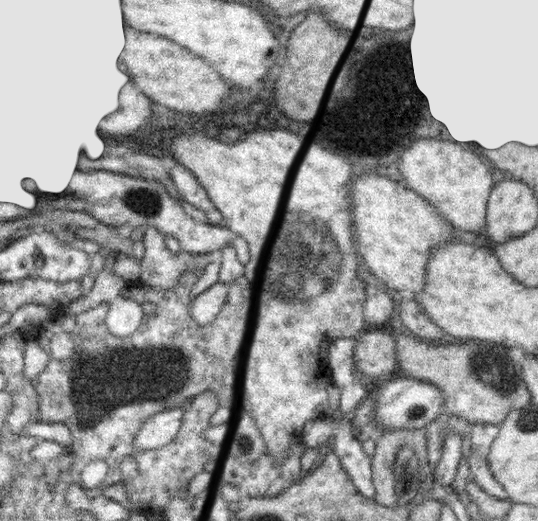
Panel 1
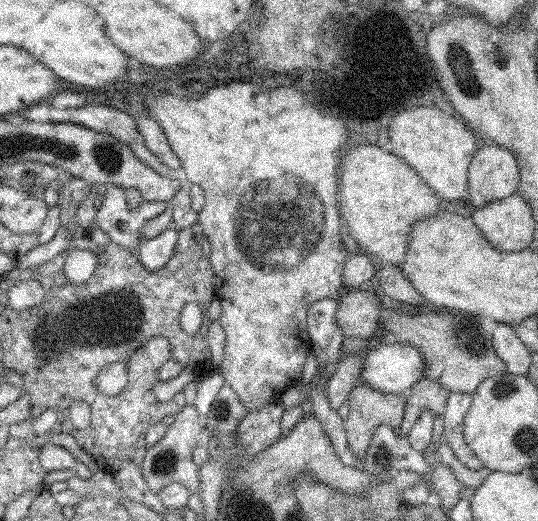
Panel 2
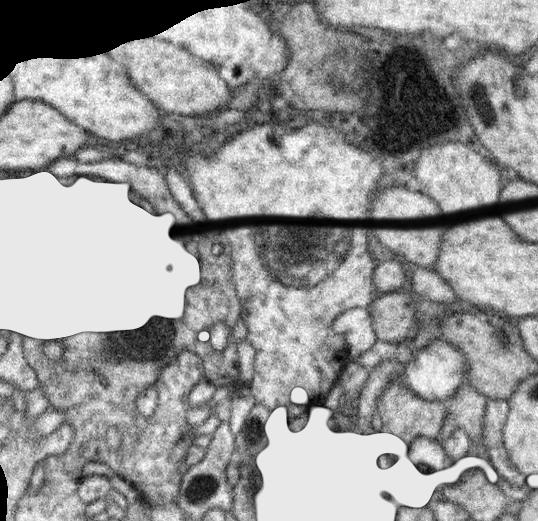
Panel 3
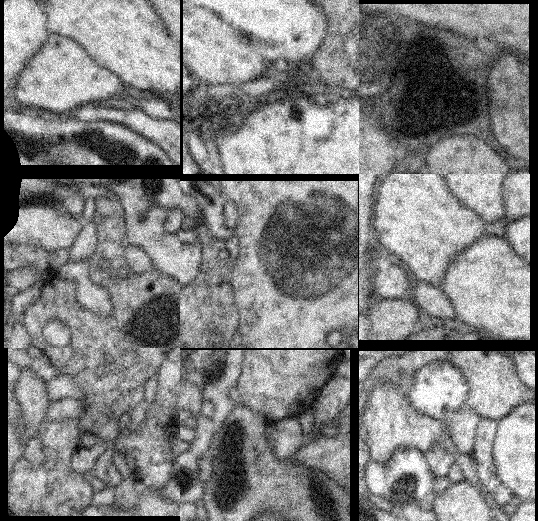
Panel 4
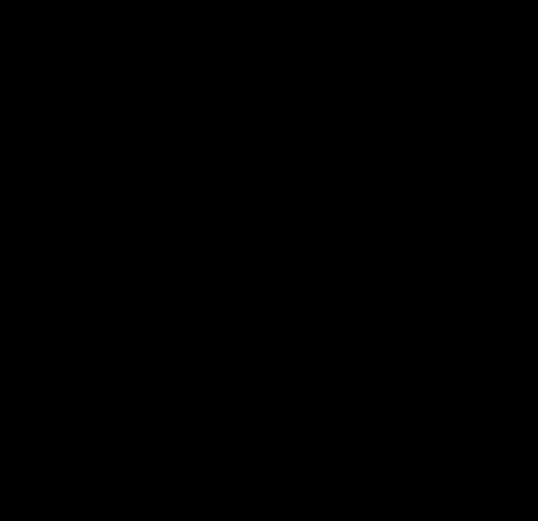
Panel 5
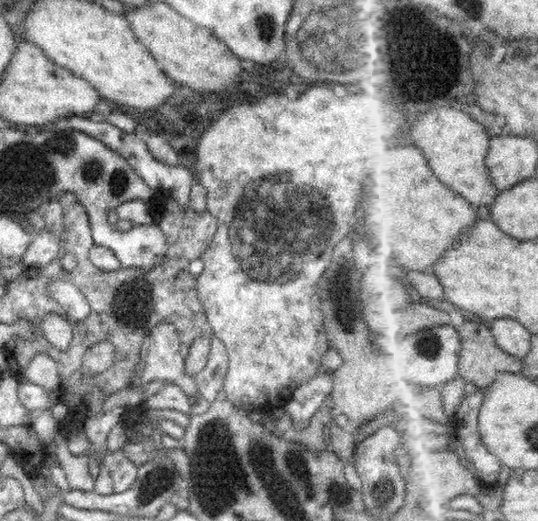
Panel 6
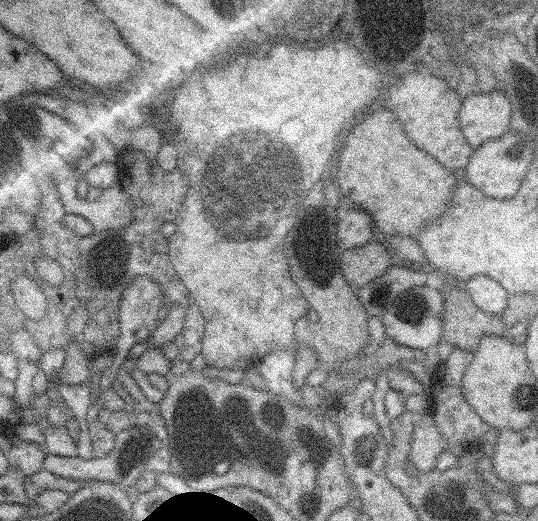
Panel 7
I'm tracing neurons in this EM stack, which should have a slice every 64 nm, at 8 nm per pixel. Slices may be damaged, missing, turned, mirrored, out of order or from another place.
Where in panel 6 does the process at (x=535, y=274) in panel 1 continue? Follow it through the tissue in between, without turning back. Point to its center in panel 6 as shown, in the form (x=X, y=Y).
(x=524, y=212)

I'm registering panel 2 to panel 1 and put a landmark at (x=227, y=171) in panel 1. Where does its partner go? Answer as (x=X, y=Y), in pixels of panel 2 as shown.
(x=186, y=122)

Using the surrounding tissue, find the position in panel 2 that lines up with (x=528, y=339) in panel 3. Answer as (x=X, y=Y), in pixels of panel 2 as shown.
(x=499, y=343)

